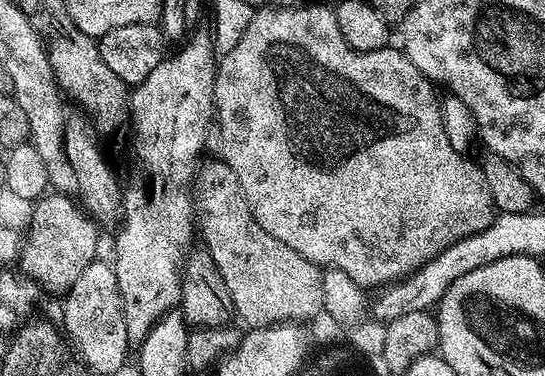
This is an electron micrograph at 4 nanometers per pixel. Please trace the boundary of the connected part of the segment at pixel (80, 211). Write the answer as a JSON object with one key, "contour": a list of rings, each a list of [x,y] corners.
{"contour":[[[64,192],[45,193],[31,210],[32,223],[22,242],[18,266],[48,292],[66,292],[74,280],[82,276],[82,271],[97,261],[96,249],[100,246],[101,227],[75,197]]]}

